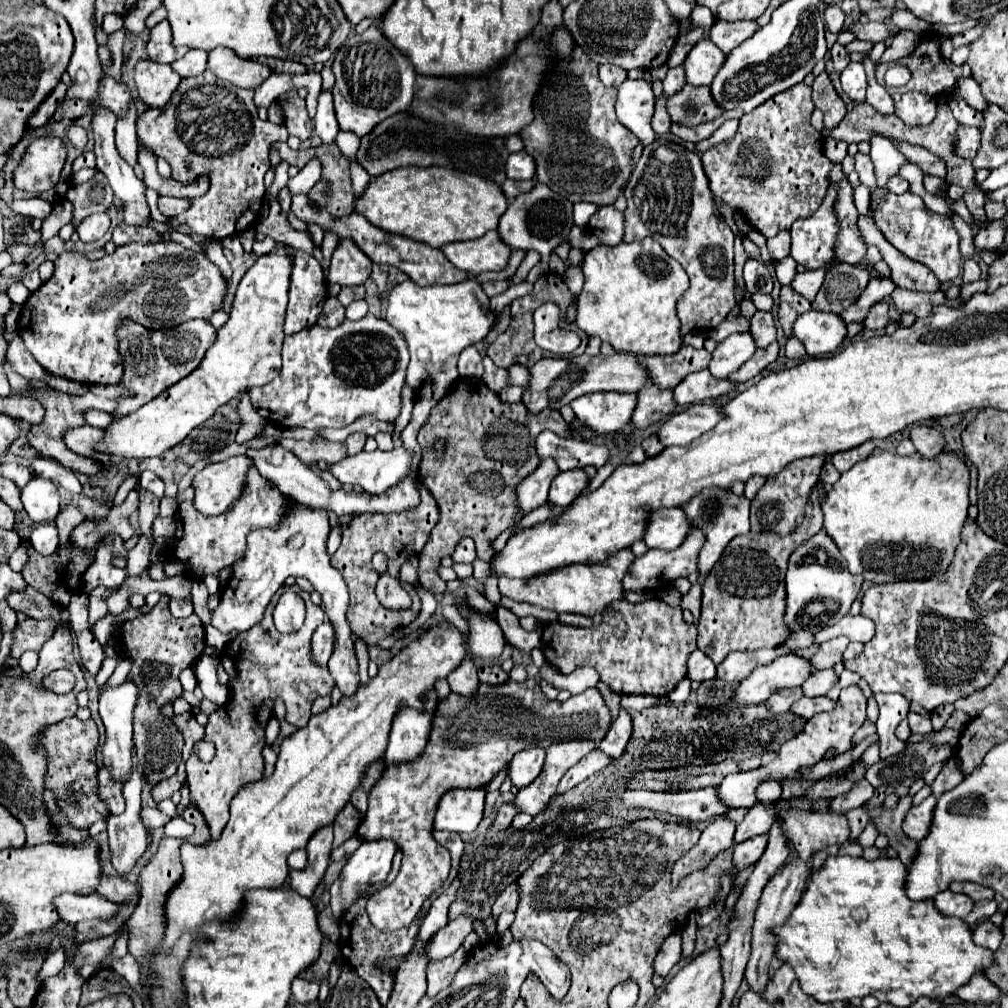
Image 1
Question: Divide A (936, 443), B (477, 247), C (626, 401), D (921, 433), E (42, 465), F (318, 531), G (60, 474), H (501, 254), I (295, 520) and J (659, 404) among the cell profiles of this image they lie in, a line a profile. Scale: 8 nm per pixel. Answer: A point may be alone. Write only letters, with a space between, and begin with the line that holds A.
A D
B H
C
E G
F I
J

